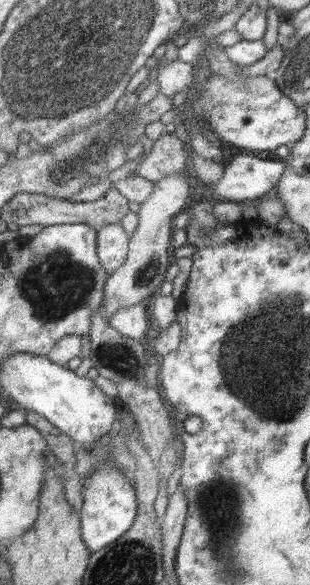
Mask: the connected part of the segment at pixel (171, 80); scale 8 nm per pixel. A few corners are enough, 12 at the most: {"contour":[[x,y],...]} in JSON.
{"contour":[[161,58],[155,80],[172,97],[192,86],[190,64]]}

